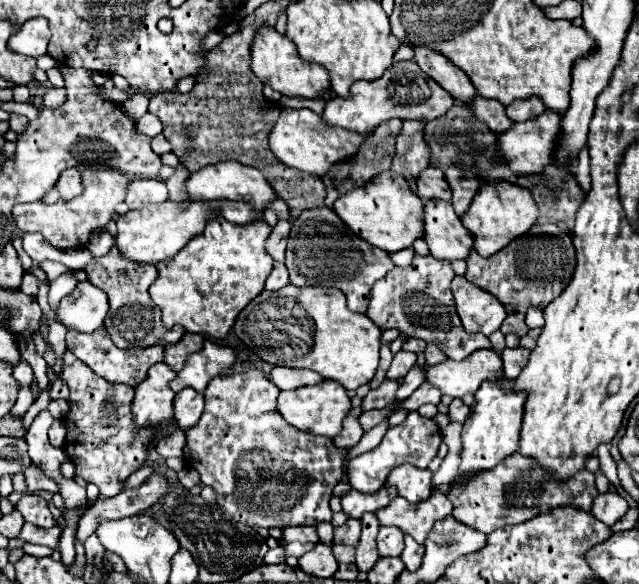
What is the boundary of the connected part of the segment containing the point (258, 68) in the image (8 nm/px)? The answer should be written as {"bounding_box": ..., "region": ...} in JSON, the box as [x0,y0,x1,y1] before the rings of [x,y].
{"bounding_box":[251,28,331,100],"region":[[[261,28],[251,48],[251,56],[253,56],[251,60],[253,74],[263,84],[269,84],[273,90],[281,92],[283,96],[299,96],[299,98],[317,100],[317,98],[323,98],[325,92],[331,88],[329,72],[325,72],[325,68],[321,68],[319,64],[301,62],[301,58],[297,56],[293,48],[293,42],[287,40],[283,34],[277,34],[273,28]]]}

